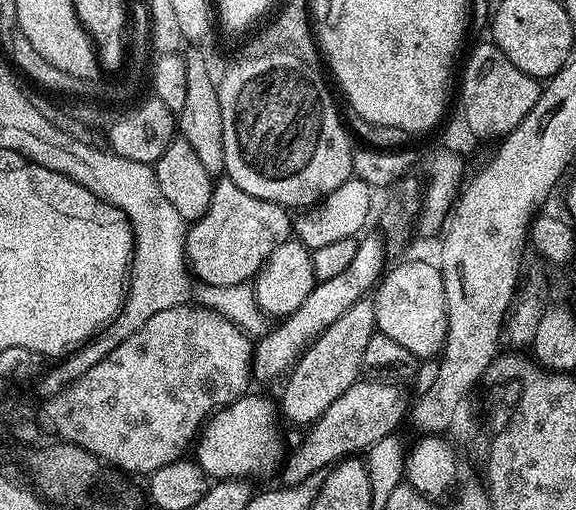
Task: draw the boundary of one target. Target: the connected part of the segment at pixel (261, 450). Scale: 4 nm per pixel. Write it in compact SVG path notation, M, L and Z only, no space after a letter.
M246 394L244 397L236 399L228 407L223 407L219 411L214 411L205 421L205 426L201 428L195 440L195 462L197 462L205 474L213 481L241 481L245 475L257 475L264 467L269 467L273 463L273 458L277 455L277 419L279 423L279 411L269 399L255 399L253 394Z

